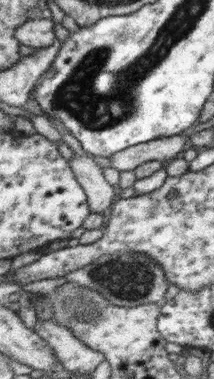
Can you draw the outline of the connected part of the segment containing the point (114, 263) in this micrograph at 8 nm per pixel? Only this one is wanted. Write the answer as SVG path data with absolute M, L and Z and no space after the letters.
M140 252L104 254L98 260L94 260L93 264L73 270L65 277L72 283L78 283L81 287L88 287L88 290L96 291L109 303L116 304L116 307L125 308L162 302L169 286L160 264Z

